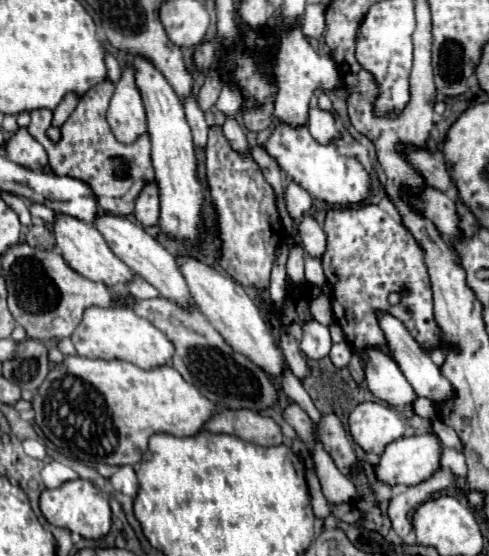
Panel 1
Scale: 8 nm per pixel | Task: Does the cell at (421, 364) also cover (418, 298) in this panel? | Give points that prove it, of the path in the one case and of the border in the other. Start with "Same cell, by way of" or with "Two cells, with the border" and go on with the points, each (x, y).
Two cells, with the border (392, 314), (404, 323), (410, 334), (418, 341), (418, 344), (423, 349), (428, 350)

